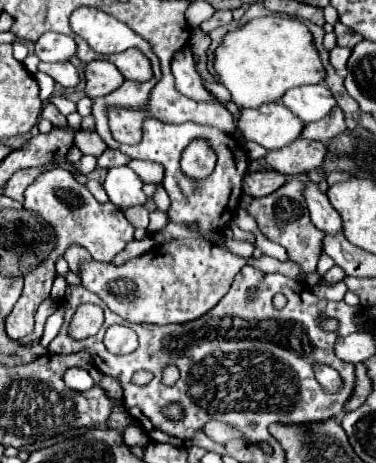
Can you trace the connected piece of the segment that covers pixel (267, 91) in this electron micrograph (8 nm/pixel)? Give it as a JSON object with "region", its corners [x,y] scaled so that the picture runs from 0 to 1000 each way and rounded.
{"region":[[[755,35],[676,39],[654,48],[649,56],[612,65],[569,112],[569,151],[574,151],[580,177],[606,190],[617,220],[638,233],[686,233],[702,220],[739,220],[750,203],[771,190],[809,186],[809,181],[846,181],[862,173],[862,147],[835,104],[830,73],[809,56],[809,48],[771,35],[766,39]]]}

